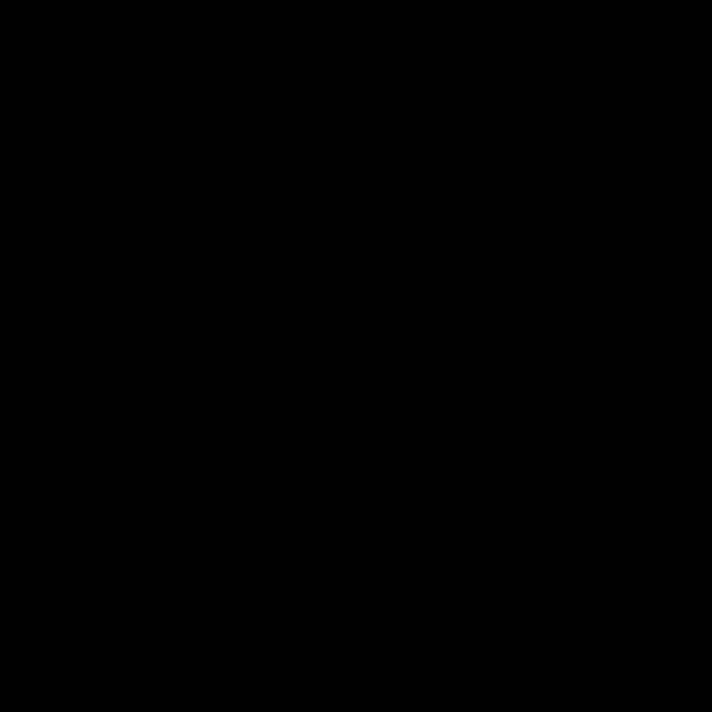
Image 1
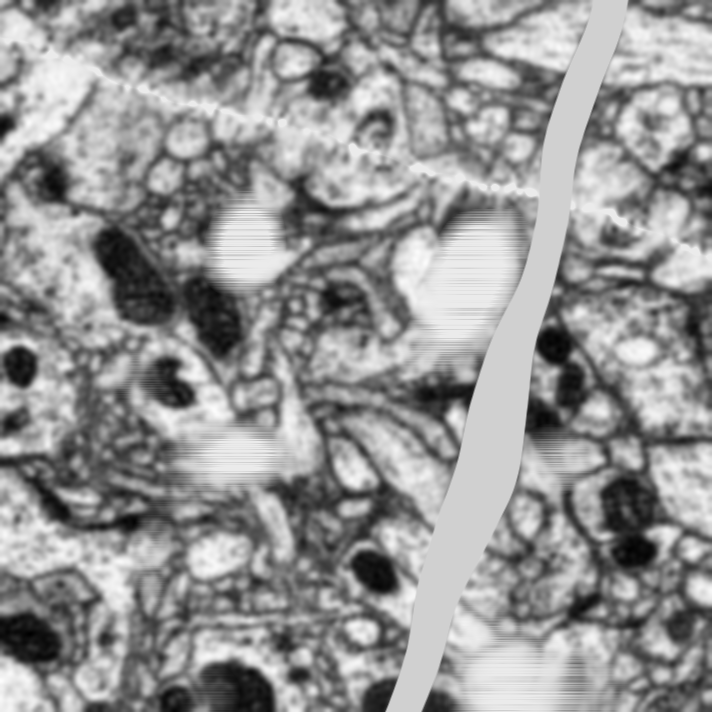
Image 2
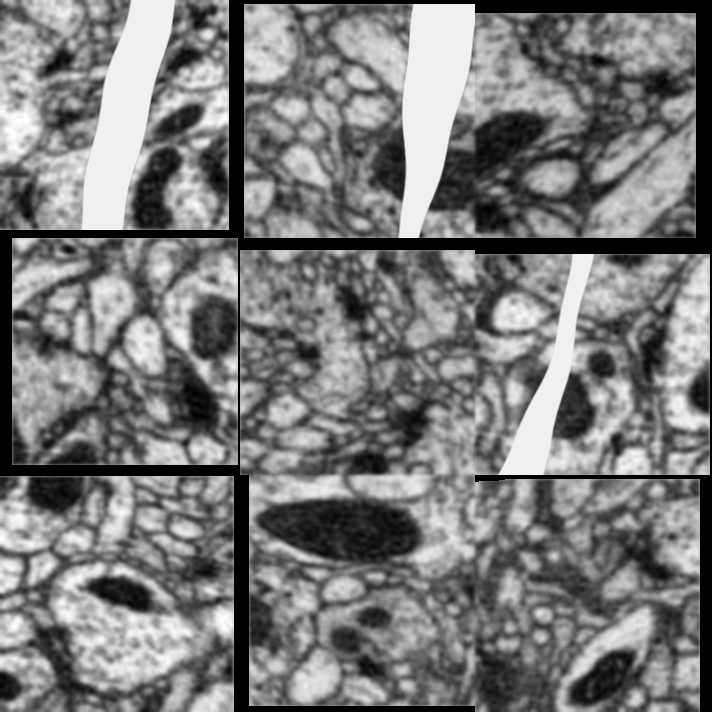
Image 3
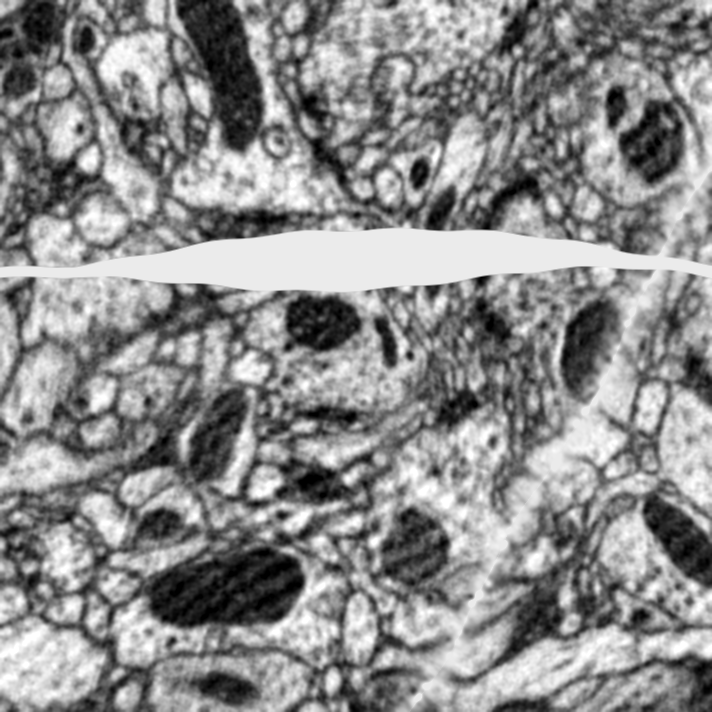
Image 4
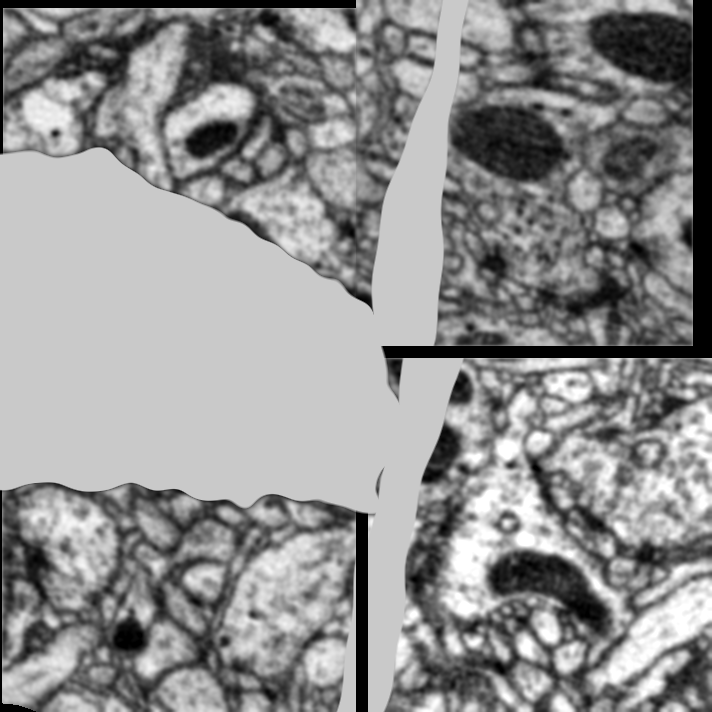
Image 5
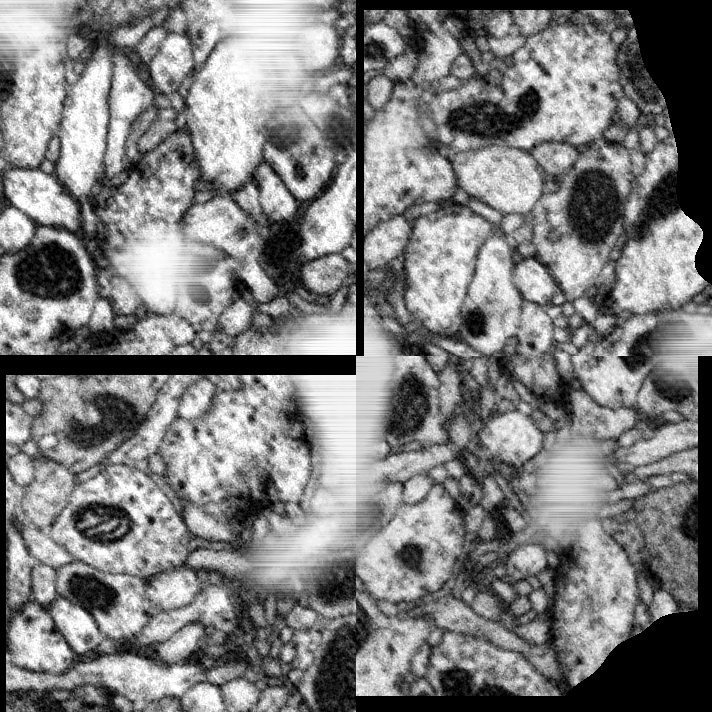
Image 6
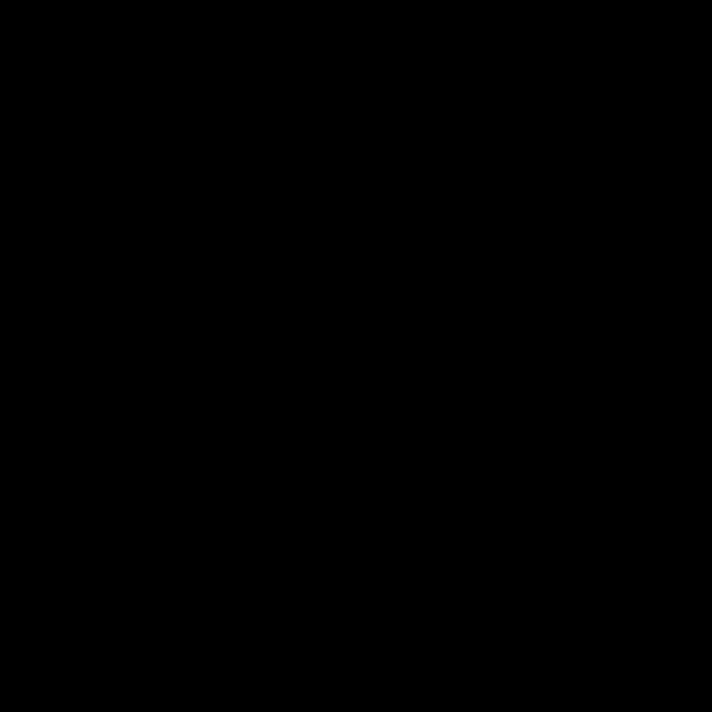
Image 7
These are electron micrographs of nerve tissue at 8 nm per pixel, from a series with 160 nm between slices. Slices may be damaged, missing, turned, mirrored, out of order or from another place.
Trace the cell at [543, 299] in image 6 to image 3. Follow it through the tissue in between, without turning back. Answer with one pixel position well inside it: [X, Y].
[632, 466]

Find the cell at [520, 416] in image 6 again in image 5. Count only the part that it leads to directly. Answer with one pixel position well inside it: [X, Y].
[544, 621]

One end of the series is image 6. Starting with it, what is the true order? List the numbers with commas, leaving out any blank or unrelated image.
6, 2, 4, 5, 3

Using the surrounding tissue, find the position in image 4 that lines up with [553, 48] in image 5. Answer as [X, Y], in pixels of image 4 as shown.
[697, 341]

